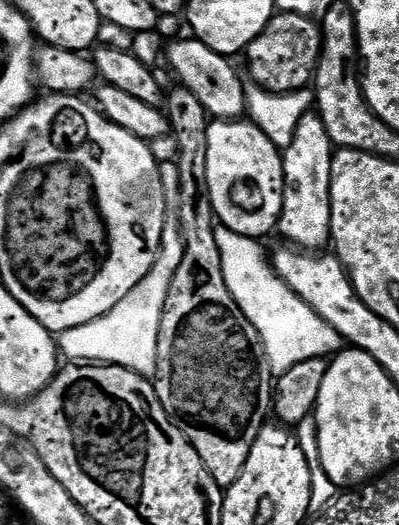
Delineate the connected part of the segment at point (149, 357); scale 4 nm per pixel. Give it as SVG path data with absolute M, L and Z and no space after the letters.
M163 161L160 165L160 184L164 184L164 200L166 215L162 251L158 254L156 264L150 274L112 312L92 320L88 324L80 324L80 328L68 328L57 335L56 345L61 357L73 360L78 364L105 364L107 366L123 366L137 374L153 376L158 371L158 337L160 336L160 320L166 307L166 293L170 291L172 276L176 276L176 268L180 268L180 260L184 256L182 243L182 224L178 219L178 201L180 200L180 172L177 161Z

